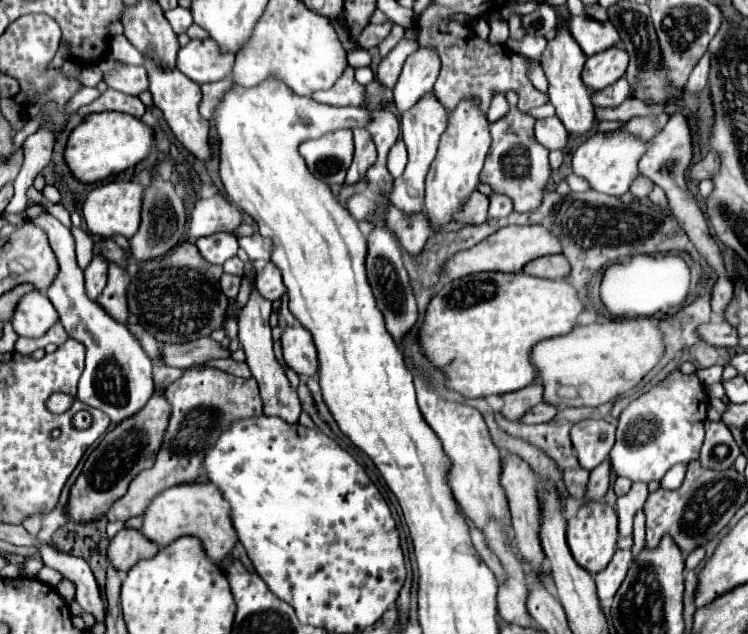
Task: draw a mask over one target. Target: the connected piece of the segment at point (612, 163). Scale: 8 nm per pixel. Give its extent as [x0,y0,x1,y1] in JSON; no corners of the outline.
[571,131,649,197]

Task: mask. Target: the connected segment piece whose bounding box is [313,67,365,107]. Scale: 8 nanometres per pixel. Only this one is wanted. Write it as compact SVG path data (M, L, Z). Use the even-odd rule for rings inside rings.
M347 67L343 71L343 75L337 79L337 83L331 89L315 93L313 99L319 101L319 103L337 105L337 107L345 107L345 105L363 107L363 95L365 95L363 85L359 85L355 81L355 69Z

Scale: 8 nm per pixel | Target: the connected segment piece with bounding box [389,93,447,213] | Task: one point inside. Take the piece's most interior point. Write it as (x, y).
(421, 127)

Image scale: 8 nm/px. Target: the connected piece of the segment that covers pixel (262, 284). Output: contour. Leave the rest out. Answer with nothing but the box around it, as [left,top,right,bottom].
[255,261,285,301]

